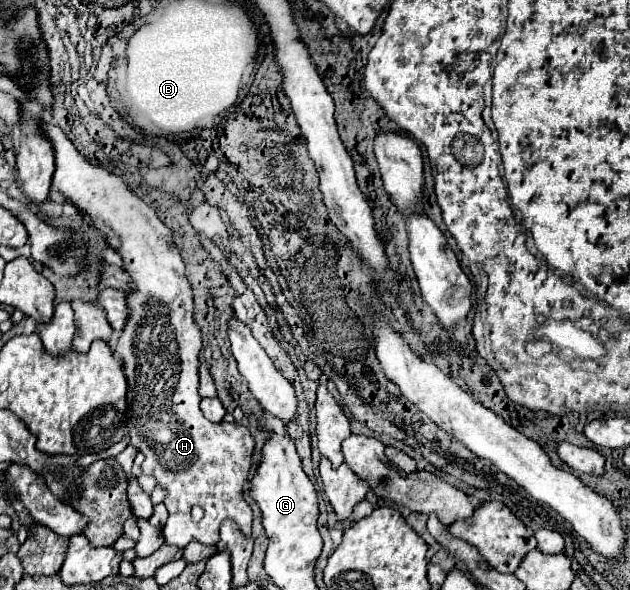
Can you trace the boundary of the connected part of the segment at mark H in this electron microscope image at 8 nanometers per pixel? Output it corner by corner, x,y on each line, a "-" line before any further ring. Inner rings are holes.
41,124
41,132
47,134
47,140
53,144
55,152
55,174
51,182
51,190
61,192
63,200
75,208
79,208
85,216
93,220
101,220
119,240
115,252
123,260
123,270
135,284
135,290
125,292
127,308
131,308
131,316
123,328
123,334
117,342
117,356
123,362
123,372
127,376
127,432
131,444
145,454
145,462
141,466
143,474
153,476
157,484
167,492
163,504
169,510
169,520
163,526
165,544
173,544
185,548
185,544
195,538
201,544
215,546
219,542
219,526
223,520
231,518
237,522
239,530
251,536
251,508
243,500
243,484
247,480
247,472
251,466
253,452
253,436
245,426
239,424
211,424
205,420
199,410
201,396
197,394
199,386
199,362
197,354
201,350
201,332
193,320
193,294
191,286
185,278
185,264
179,256
179,250
173,242
173,232
157,218
157,212
147,206
137,194
129,190
123,178
113,172
89,164
67,134
55,124
-
201,506
205,516
199,524
191,522
191,508

